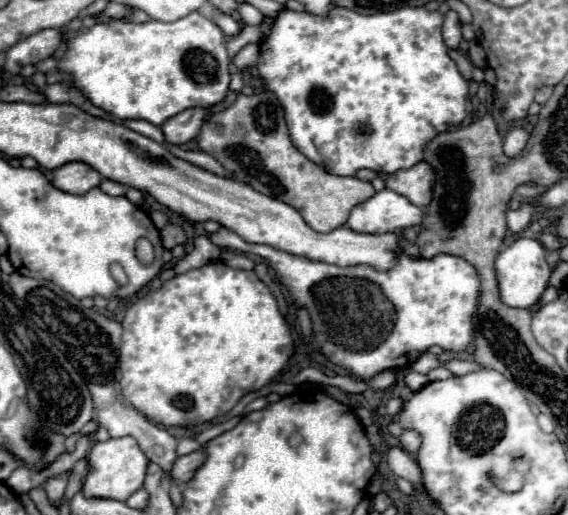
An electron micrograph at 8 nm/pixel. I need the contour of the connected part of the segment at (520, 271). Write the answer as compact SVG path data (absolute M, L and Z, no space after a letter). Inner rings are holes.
M520 237L508 245L496 257L496 279L500 289L500 299L508 307L532 307L550 283L550 265L546 263L546 249L538 239Z

